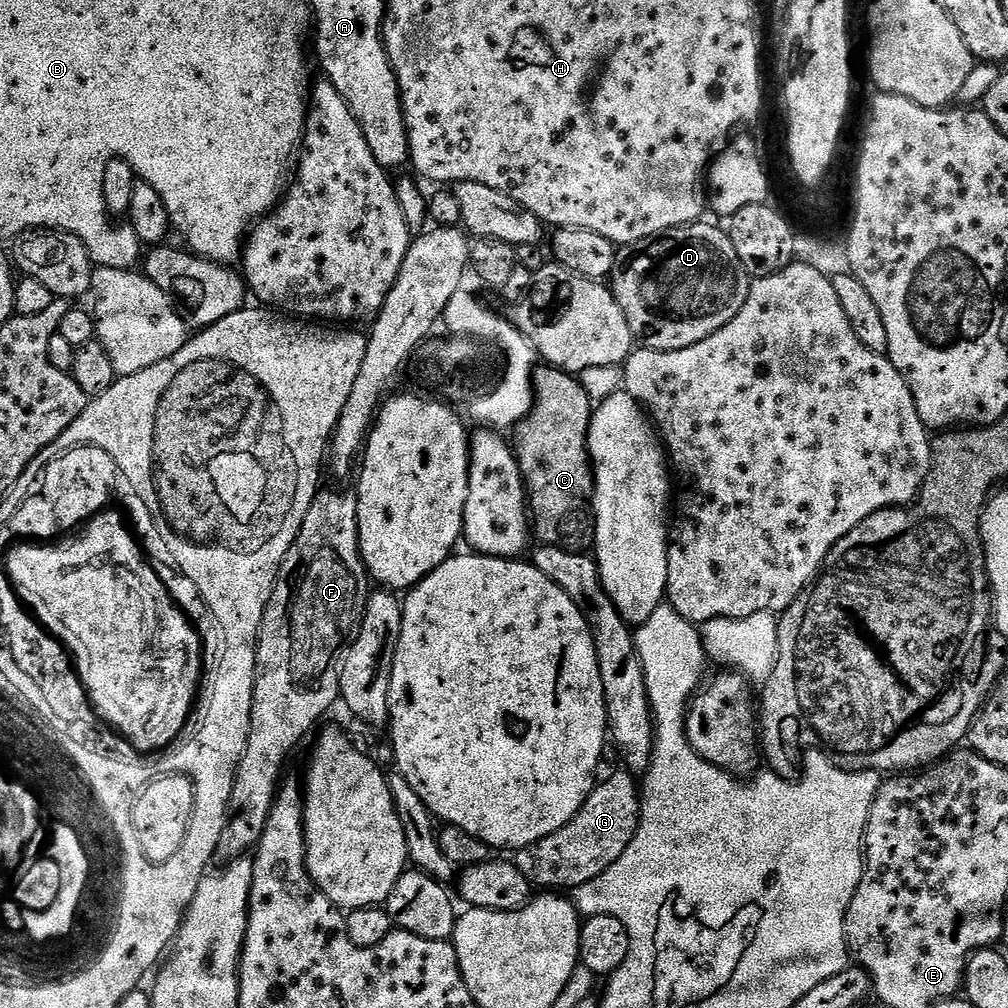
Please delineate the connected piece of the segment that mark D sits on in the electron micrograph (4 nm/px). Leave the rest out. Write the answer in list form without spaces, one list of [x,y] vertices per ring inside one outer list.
[[[697,222],[688,224],[684,228],[675,228],[664,233],[663,236],[652,236],[649,240],[639,240],[636,244],[621,247],[617,251],[616,264],[612,267],[610,277],[610,287],[613,294],[616,295],[618,306],[622,306],[622,314],[626,314],[626,322],[632,331],[632,339],[637,345],[659,352],[673,352],[682,350],[686,346],[694,346],[698,342],[710,338],[710,334],[722,330],[722,326],[726,326],[726,322],[733,320],[738,314],[738,310],[742,310],[742,306],[746,306],[746,298],[752,289],[753,277],[749,276],[747,270],[742,266],[738,253],[734,251],[734,242],[730,242],[727,231],[723,227],[715,228],[712,224],[704,223]]]

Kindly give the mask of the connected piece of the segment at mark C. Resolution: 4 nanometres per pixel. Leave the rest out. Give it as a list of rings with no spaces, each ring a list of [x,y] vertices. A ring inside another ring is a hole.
[[[551,366],[537,367],[532,373],[532,409],[525,420],[521,420],[514,429],[514,451],[516,453],[516,461],[520,467],[520,474],[524,478],[524,487],[528,498],[528,507],[530,509],[530,528],[540,539],[539,543],[546,548],[557,548],[558,550],[566,550],[567,552],[582,552],[585,554],[593,551],[596,542],[596,518],[594,515],[594,469],[592,466],[592,458],[588,454],[588,431],[592,425],[592,413],[594,411],[594,402],[590,398],[590,394],[586,394],[586,390],[582,390],[579,379],[573,373],[563,372],[560,368]]]

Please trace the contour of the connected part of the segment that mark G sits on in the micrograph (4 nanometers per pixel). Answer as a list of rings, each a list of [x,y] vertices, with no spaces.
[[[632,780],[597,783],[578,814],[554,834],[519,849],[514,863],[527,880],[540,890],[575,890],[597,880],[630,846],[640,825],[641,789]]]

